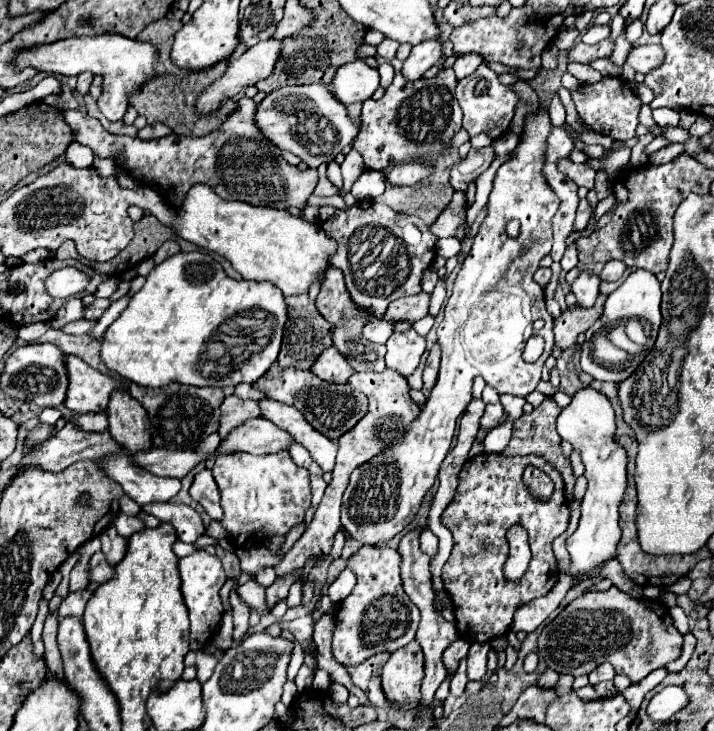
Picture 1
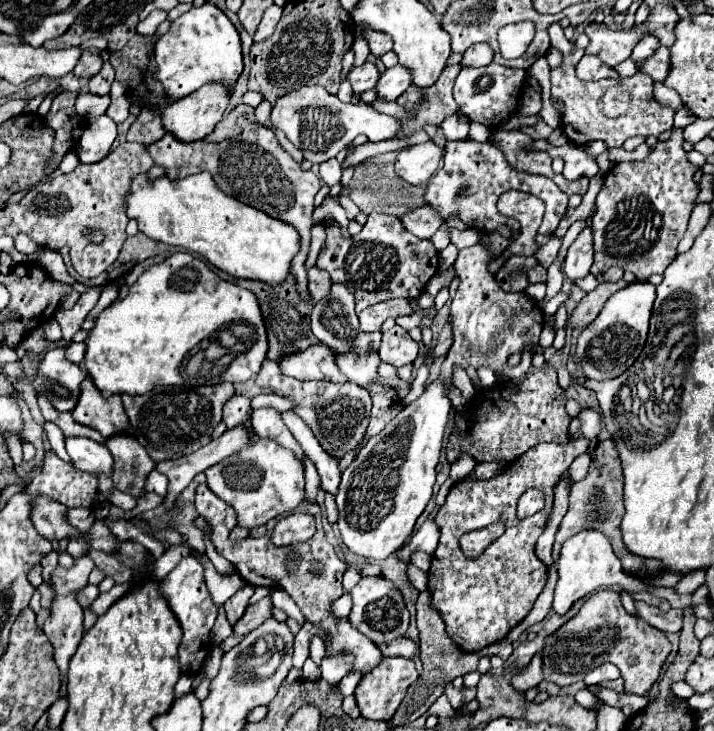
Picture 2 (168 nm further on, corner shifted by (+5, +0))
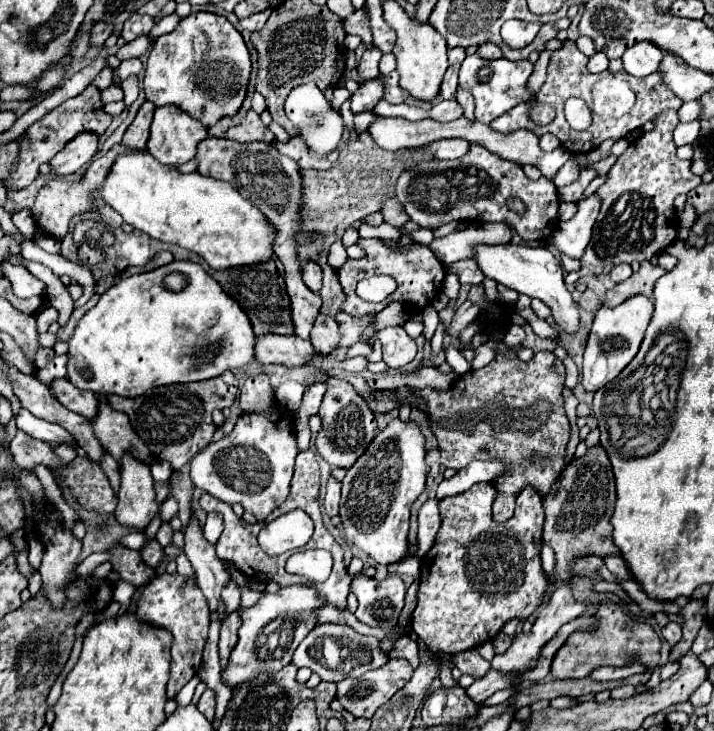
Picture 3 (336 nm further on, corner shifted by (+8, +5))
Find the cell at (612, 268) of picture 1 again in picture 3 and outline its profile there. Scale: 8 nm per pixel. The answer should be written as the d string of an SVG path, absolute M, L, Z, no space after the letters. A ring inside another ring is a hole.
M616 265L612 271L610 271L610 279L614 283L620 283L624 279L628 279L632 275L632 267L630 265Z

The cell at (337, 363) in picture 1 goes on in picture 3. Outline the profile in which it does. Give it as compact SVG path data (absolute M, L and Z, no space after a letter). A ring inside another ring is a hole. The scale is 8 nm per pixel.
M262 335L256 339L254 357L260 363L278 363L286 367L306 365L316 349L310 341L296 335Z

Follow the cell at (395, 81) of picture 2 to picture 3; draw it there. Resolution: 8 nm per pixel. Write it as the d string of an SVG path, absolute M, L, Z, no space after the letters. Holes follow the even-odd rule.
M370 79L360 89L350 97L350 111L352 113L362 113L362 111L372 111L374 105L382 99L384 83L380 79Z

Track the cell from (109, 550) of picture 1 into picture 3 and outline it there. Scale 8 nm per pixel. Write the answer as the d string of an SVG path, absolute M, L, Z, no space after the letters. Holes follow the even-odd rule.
M150 541L150 543L140 551L140 555L142 555L144 563L150 565L150 567L158 567L158 565L164 561L164 549L162 549L162 545L160 545L158 541Z

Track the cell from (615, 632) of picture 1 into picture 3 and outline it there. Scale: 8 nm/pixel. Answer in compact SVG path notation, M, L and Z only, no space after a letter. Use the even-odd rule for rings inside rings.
M602 603L598 607L596 617L598 617L596 631L576 631L558 649L552 663L552 671L550 671L554 679L584 679L598 667L604 667L604 665L620 667L620 665L636 661L636 657L650 671L656 669L658 659L660 659L660 637L648 623L630 619L622 611L622 607L614 603Z

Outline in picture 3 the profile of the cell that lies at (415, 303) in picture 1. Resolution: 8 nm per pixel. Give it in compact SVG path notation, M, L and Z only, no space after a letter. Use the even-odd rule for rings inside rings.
M348 313L336 315L336 323L340 327L340 347L350 347L360 341L362 331L374 321L374 317L364 317L364 319L352 319Z

